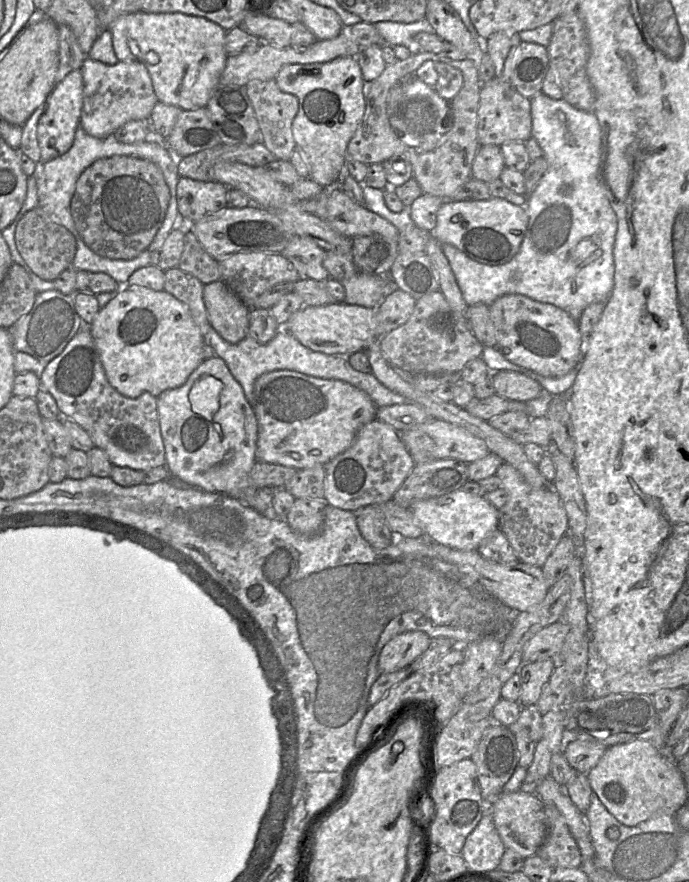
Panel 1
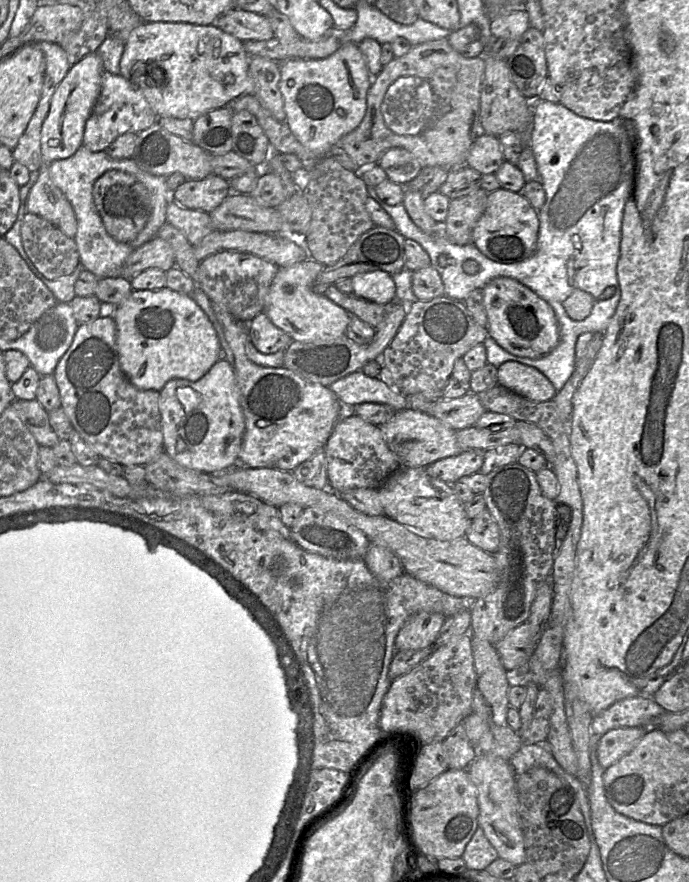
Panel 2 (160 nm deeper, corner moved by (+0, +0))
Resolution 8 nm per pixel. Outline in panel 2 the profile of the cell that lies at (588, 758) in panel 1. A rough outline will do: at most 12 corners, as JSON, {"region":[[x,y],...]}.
{"region":[[645,727],[616,728],[597,745],[599,764],[608,768],[629,753]]}

